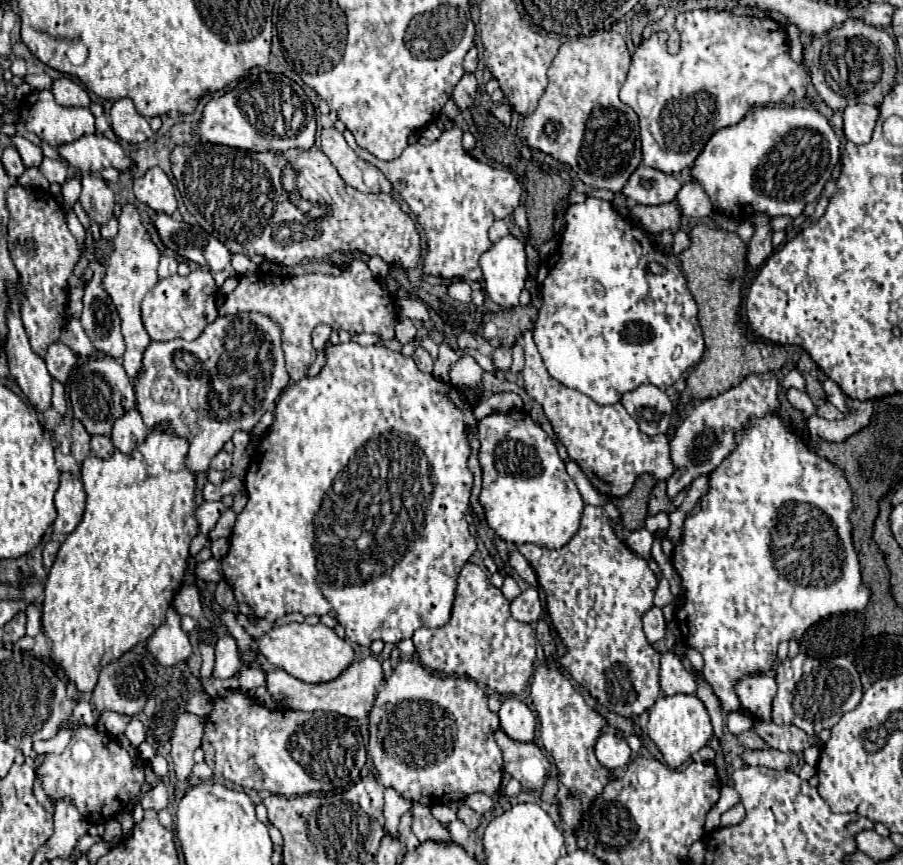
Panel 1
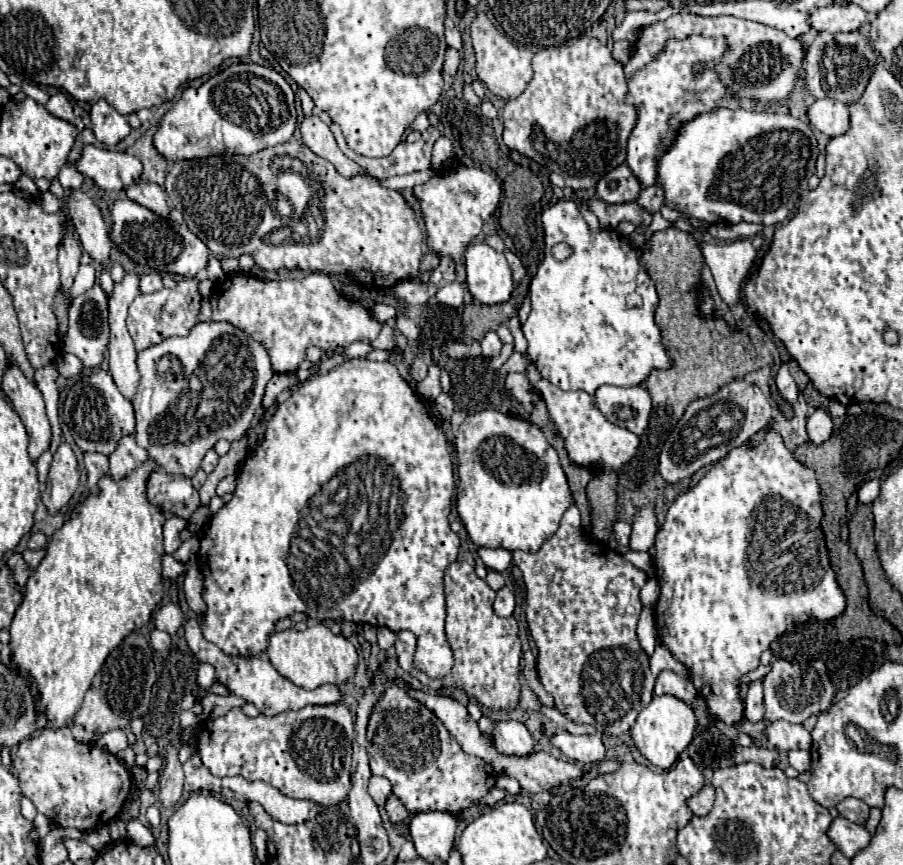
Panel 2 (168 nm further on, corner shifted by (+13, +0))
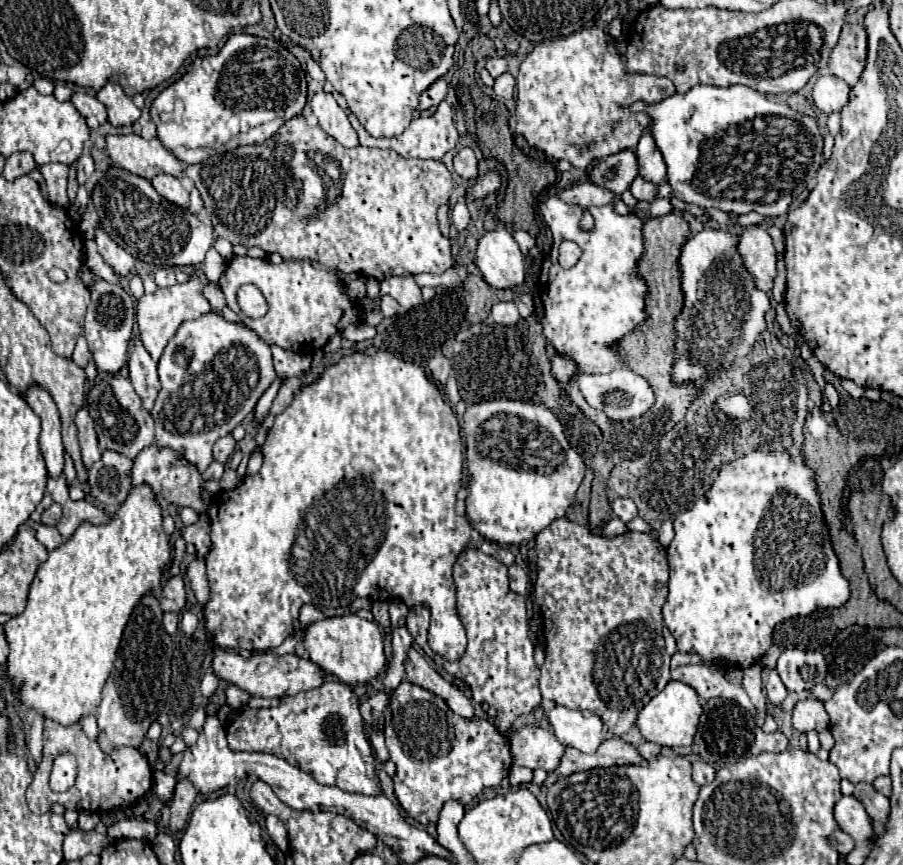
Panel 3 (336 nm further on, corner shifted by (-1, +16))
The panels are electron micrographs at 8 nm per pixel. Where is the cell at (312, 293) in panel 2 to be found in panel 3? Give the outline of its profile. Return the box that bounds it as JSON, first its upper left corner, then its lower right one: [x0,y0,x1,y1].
[218,256,382,354]

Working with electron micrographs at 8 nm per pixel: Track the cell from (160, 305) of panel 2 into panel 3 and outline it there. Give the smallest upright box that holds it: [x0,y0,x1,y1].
[136,278,212,362]

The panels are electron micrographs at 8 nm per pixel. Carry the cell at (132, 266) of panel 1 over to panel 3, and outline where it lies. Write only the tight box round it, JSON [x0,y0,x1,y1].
[128,340,160,412]

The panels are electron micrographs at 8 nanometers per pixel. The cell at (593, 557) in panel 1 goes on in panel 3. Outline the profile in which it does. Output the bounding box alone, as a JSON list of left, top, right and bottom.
[534,518,670,736]

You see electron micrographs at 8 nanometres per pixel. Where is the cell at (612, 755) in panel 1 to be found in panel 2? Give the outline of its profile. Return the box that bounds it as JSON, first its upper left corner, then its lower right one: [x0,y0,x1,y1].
[550,732,606,764]

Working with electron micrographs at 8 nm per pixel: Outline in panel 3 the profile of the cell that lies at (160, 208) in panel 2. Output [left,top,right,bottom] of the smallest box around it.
[152,174,188,208]

